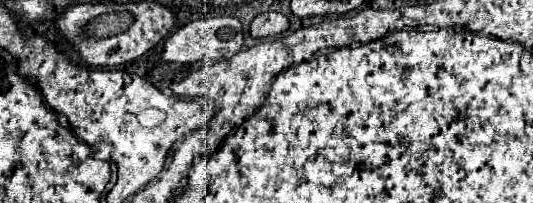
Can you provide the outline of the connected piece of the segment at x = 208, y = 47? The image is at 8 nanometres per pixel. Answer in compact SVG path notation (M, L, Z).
M214 17L186 23L164 41L162 59L168 63L194 63L194 61L218 61L232 57L242 47L242 25L234 17Z

